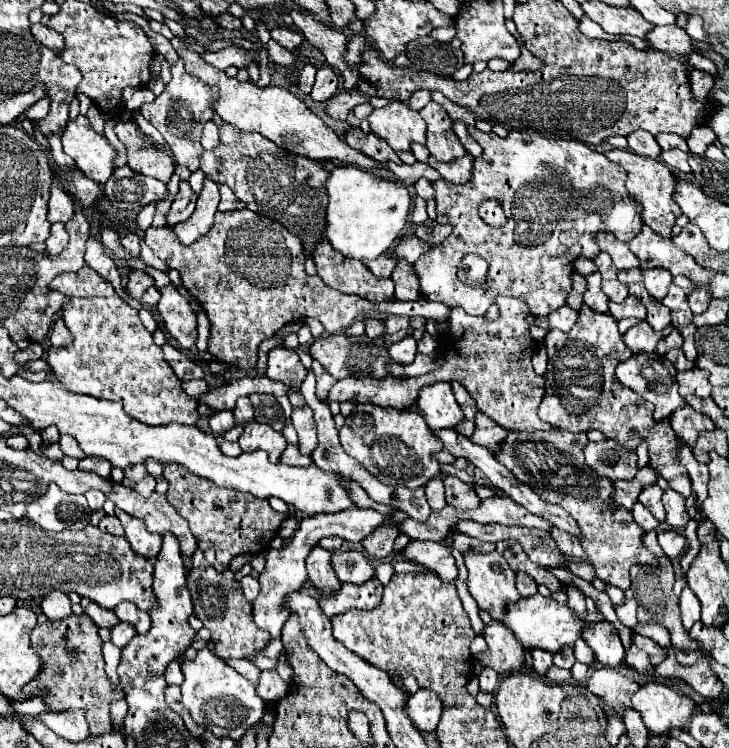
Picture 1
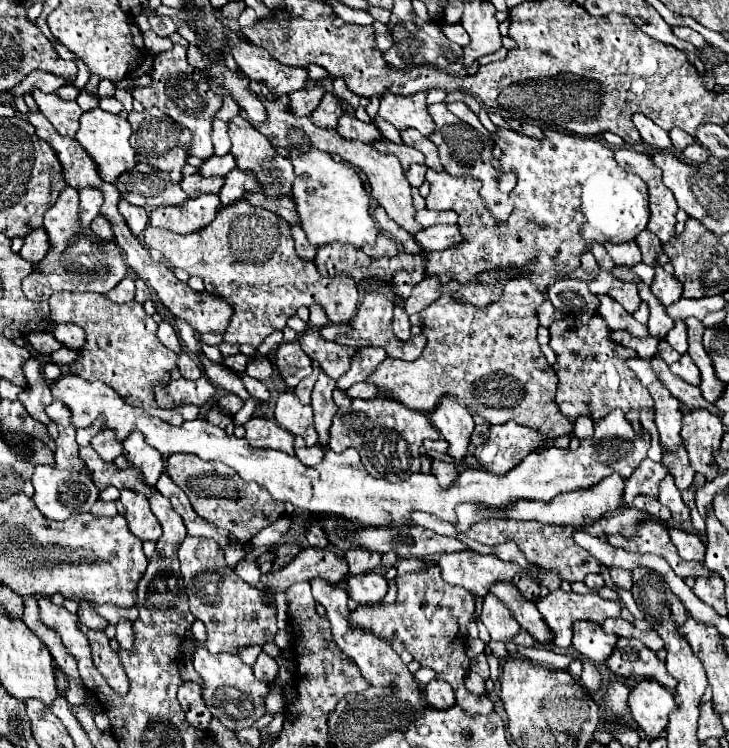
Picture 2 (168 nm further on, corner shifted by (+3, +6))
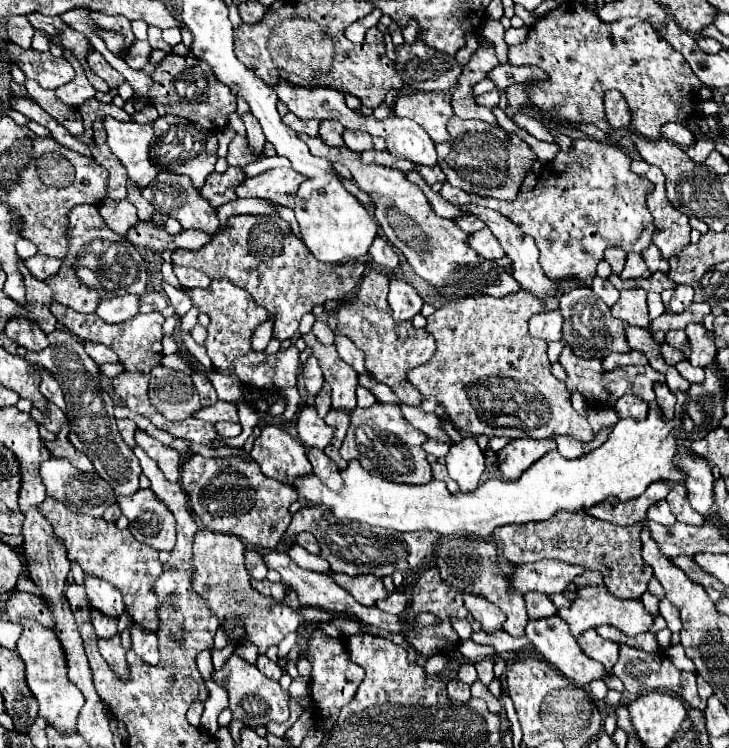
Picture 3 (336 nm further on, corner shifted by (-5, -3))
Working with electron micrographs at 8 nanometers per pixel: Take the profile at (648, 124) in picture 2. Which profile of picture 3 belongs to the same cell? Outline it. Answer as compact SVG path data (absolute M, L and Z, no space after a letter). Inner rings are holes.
M671 123L661 127L661 137L675 143L675 145L681 145L681 147L689 147L695 141L695 137L689 129L683 129L681 125L671 125Z

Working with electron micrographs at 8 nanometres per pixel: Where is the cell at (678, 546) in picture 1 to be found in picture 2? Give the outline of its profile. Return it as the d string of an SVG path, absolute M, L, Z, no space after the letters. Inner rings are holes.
M671 528L669 536L671 536L671 542L675 544L675 548L679 550L679 556L683 560L703 562L707 546L705 546L705 542L697 534L687 534L687 532L679 532L679 530Z

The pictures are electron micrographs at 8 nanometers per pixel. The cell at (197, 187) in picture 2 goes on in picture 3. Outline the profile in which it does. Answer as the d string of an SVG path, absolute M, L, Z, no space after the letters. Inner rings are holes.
M229 167L221 175L219 173L211 173L207 177L205 185L199 189L199 195L203 199L207 199L207 203L211 207L221 207L221 205L237 199L235 197L235 187L239 183L243 183L243 181L245 181L245 175L241 173L241 169L239 167Z

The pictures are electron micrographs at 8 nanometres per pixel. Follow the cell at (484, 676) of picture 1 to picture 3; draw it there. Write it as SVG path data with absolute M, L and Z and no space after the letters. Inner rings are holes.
M481 659L481 661L475 665L475 669L477 669L479 679L481 679L485 685L489 685L489 683L495 679L495 673L493 673L493 659Z

